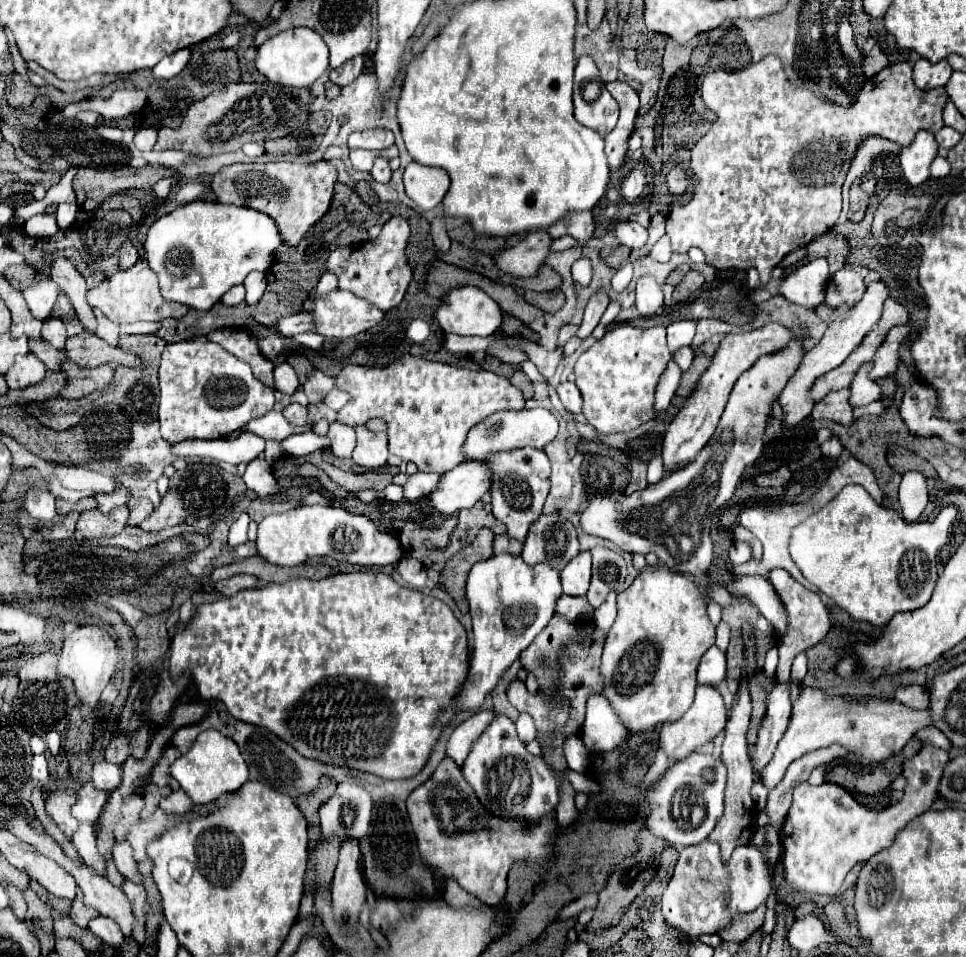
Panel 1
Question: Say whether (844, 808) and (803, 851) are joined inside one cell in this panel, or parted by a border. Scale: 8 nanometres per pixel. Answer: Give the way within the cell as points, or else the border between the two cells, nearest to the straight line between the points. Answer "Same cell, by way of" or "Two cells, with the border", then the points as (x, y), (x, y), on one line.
Same cell, by way of (836, 836)

